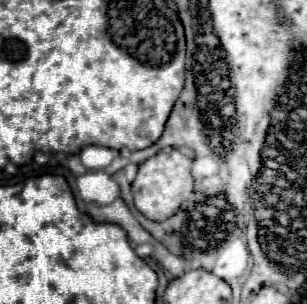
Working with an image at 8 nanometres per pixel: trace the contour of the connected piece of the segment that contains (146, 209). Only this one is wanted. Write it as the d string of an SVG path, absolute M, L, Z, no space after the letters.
M163 150L159 154L155 154L153 158L145 160L143 164L139 164L137 170L137 178L131 184L133 190L133 198L135 198L135 206L137 210L145 216L151 218L153 222L163 222L167 220L171 214L175 214L183 200L193 192L193 176L191 176L191 164L193 160L183 156L177 150Z

